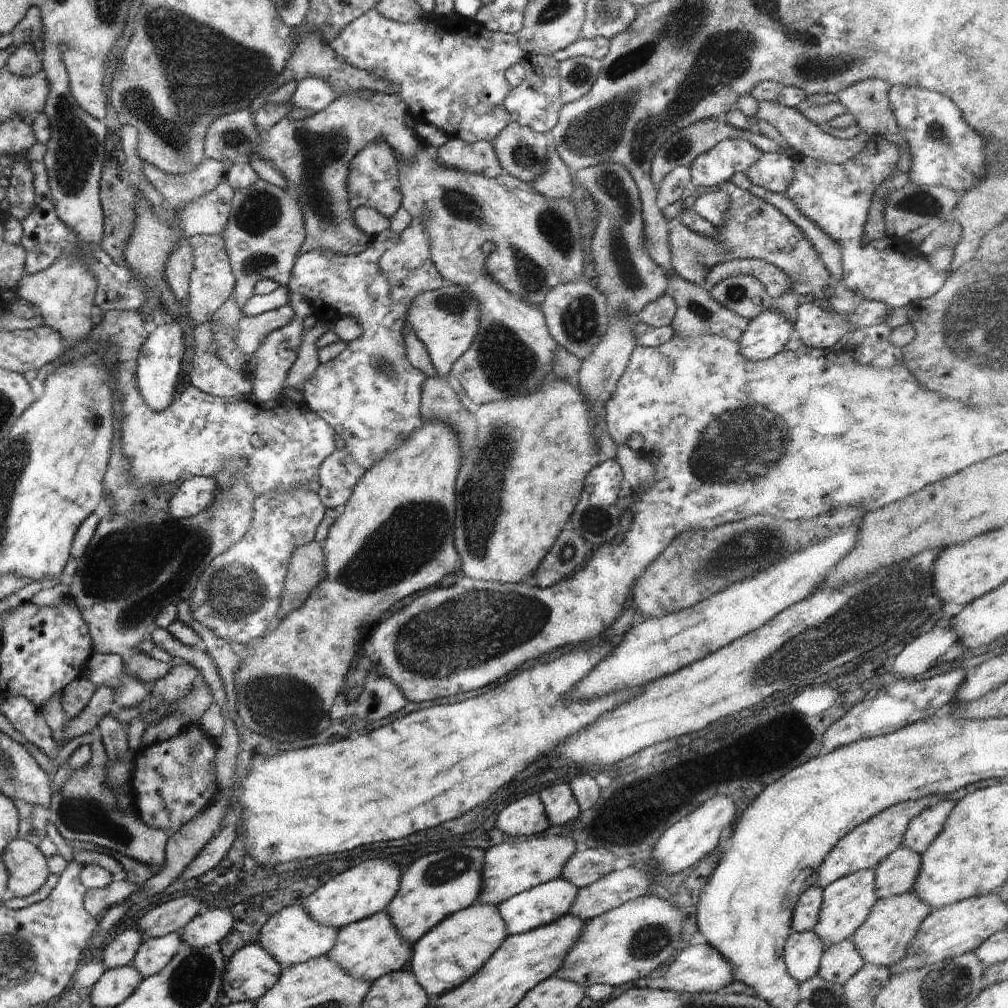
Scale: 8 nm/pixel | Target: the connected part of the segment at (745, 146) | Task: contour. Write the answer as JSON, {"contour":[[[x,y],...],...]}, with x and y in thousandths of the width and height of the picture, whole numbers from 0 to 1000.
{"contour":[[[718,138],[702,151],[692,154],[684,166],[688,185],[708,187],[724,180],[730,171],[738,171],[757,151],[738,138]]]}

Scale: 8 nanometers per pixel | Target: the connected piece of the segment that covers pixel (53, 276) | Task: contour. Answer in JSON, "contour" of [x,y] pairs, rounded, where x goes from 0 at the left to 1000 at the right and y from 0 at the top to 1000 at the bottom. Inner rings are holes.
{"contour":[[[63,253],[62,258],[52,261],[46,268],[33,273],[25,272],[17,292],[28,302],[35,304],[35,308],[43,313],[43,321],[56,327],[65,339],[65,344],[72,345],[75,339],[79,339],[92,327],[91,300],[94,300],[95,281],[93,272],[89,270],[81,254]]]}

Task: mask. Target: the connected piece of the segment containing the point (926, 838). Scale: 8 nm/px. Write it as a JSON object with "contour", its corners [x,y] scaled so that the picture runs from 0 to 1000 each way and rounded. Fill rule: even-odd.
{"contour":[[[933,795],[918,802],[903,814],[895,839],[914,848],[937,821],[937,816],[946,799],[946,795]]]}

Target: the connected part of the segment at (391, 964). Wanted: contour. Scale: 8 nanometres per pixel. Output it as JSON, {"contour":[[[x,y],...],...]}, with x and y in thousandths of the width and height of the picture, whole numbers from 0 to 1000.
{"contour":[[[381,903],[337,922],[333,929],[333,937],[324,948],[331,956],[341,960],[342,964],[347,964],[351,970],[369,975],[378,968],[397,963],[407,952],[409,940],[409,936],[396,928],[386,907]]]}

